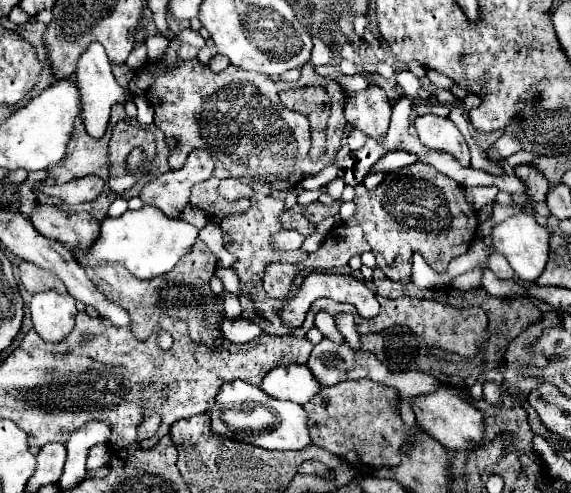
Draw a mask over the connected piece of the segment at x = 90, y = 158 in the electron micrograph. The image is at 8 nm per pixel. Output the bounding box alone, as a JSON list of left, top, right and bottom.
[48,103,126,183]

